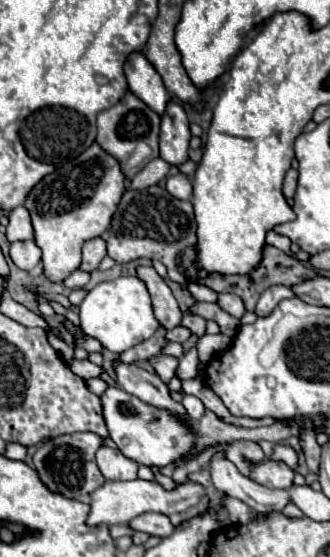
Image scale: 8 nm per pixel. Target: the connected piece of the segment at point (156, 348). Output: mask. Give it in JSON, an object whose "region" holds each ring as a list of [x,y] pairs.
{"region":[[[158,328],[156,334],[150,340],[146,340],[146,342],[142,342],[142,344],[126,350],[124,354],[120,354],[120,360],[122,362],[136,362],[136,360],[148,360],[150,356],[160,354],[160,348],[166,344],[164,334],[166,334],[166,330]]]}

